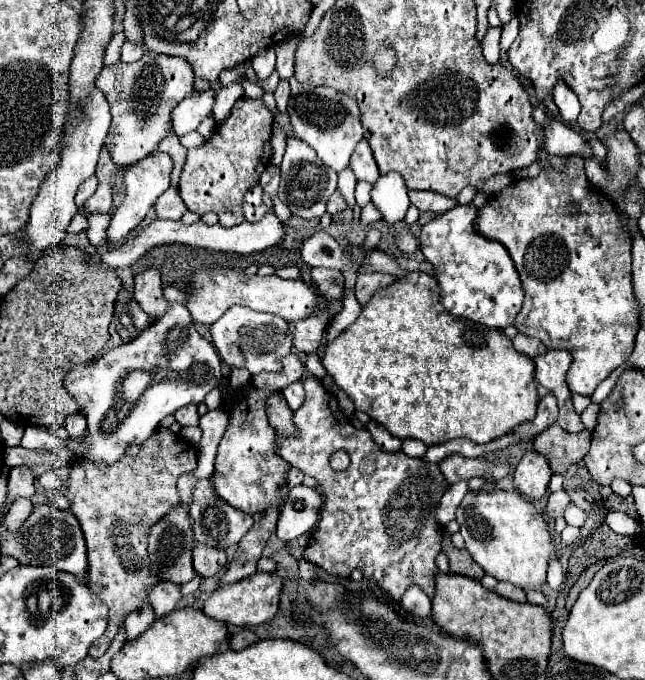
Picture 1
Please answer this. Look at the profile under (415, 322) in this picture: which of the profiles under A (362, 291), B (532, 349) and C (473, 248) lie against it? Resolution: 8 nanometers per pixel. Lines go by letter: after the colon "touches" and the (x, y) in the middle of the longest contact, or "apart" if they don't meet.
A: touches (376, 291)
B: touches (518, 351)
C: touches (458, 315)

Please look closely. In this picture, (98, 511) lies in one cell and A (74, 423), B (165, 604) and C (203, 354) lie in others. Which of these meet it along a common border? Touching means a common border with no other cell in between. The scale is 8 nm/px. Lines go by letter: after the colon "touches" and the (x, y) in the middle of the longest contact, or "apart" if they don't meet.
A: apart
B: touches (147, 591)
C: touches (97, 463)

